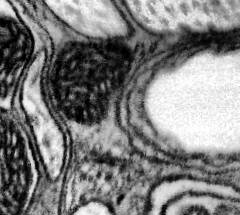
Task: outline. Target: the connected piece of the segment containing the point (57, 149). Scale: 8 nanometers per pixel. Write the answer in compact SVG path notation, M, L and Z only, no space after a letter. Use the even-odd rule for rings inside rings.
M38 52L26 66L24 70L24 80L22 80L22 108L28 116L28 122L32 126L32 132L34 132L34 138L36 138L36 148L40 152L40 158L46 166L46 174L52 182L56 182L56 178L60 176L62 172L62 166L64 166L64 154L66 154L66 146L64 146L64 134L58 126L58 122L54 120L54 116L50 114L48 106L46 106L46 100L44 100L44 92L42 92L42 68L44 68L44 62L46 62L46 56L44 52Z

